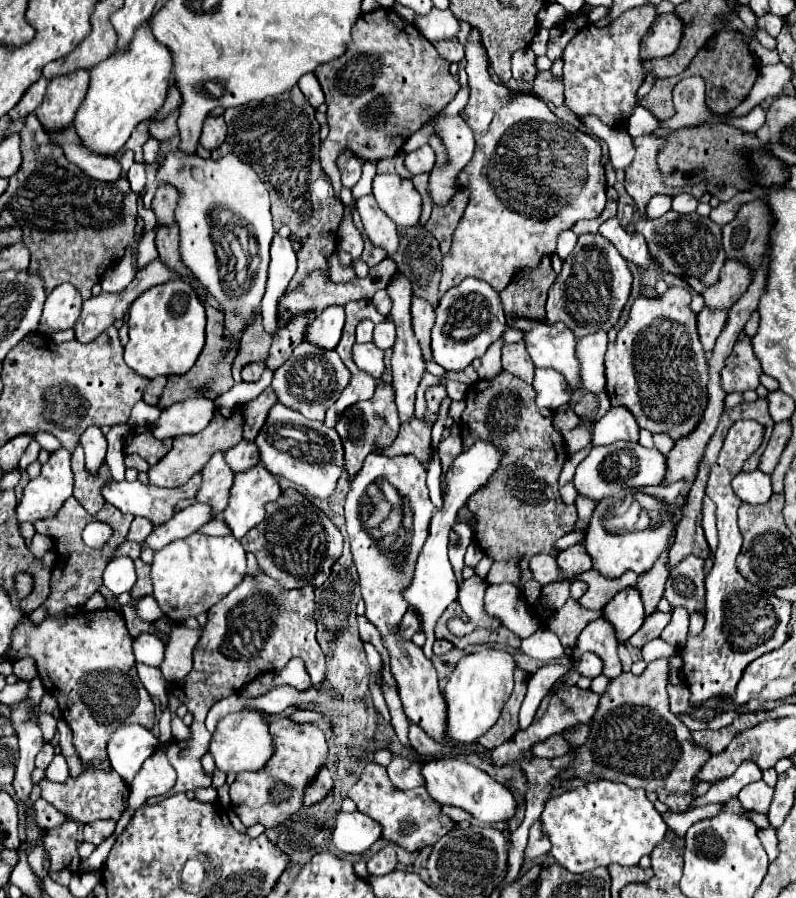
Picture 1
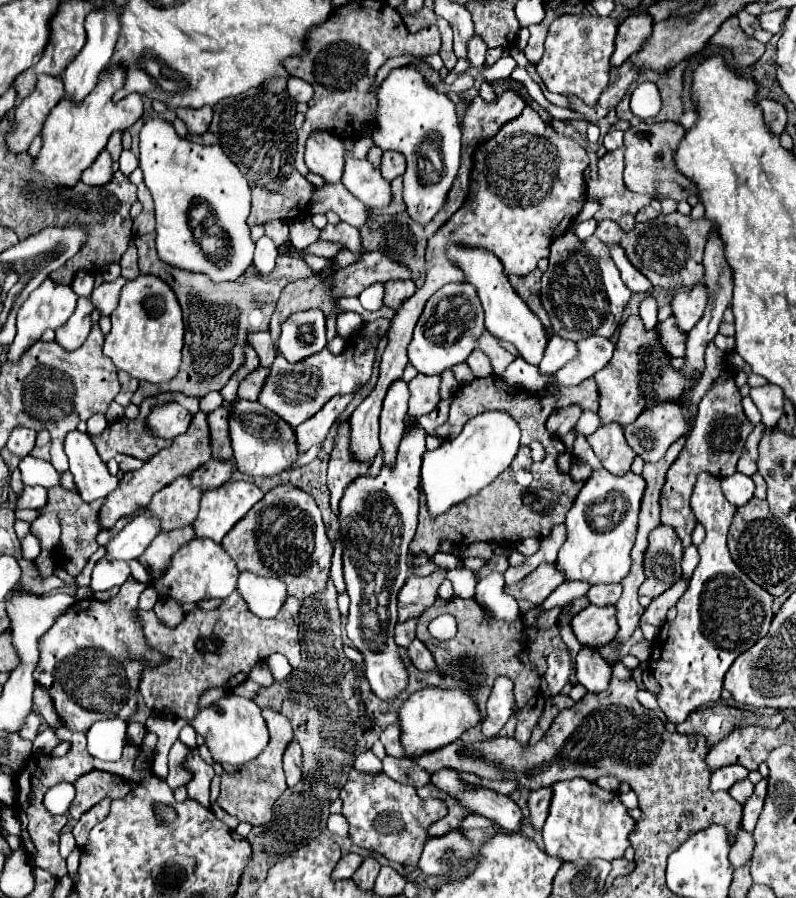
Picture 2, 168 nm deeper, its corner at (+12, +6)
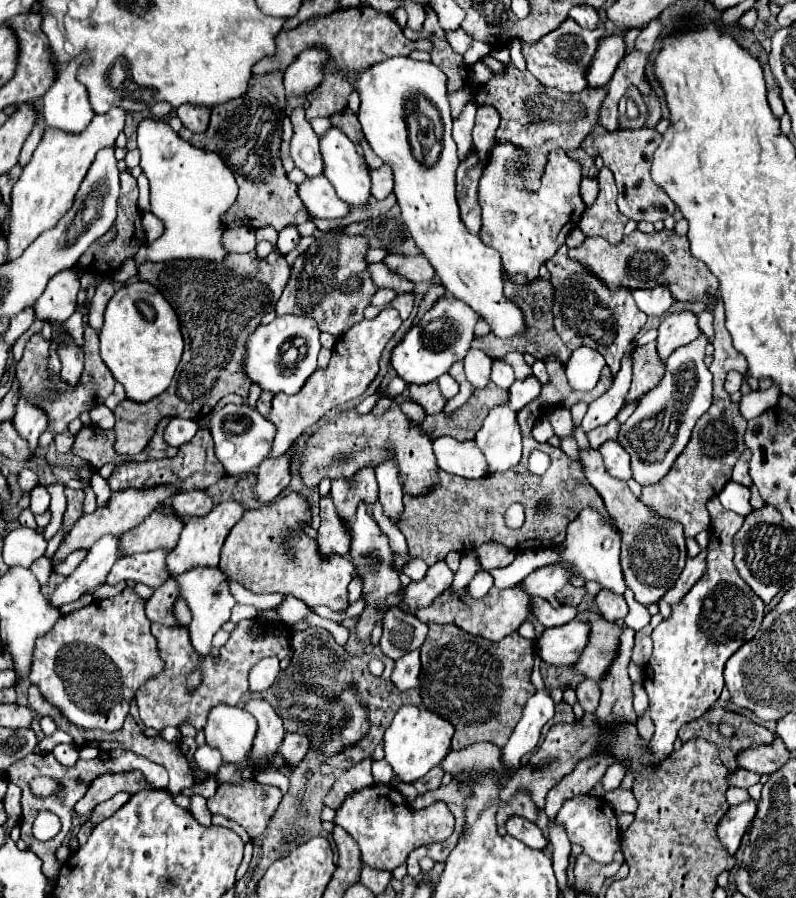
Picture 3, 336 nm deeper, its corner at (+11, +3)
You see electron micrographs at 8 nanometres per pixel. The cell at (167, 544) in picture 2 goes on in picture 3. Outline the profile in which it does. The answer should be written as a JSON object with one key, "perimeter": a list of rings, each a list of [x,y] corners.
{"perimeter":[[[162,549],[122,557],[120,561],[116,561],[116,565],[112,565],[104,583],[116,585],[120,581],[134,581],[158,589],[170,577],[166,571],[166,557],[168,553],[164,553]]]}

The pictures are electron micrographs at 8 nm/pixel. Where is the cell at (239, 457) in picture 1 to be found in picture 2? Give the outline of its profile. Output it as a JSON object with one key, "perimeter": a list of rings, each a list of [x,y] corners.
{"perimeter":[[[211,458],[203,466],[199,466],[199,470],[191,472],[191,484],[199,486],[201,490],[217,488],[217,486],[225,484],[233,476],[235,470],[237,470],[235,460],[219,462],[219,458]]]}

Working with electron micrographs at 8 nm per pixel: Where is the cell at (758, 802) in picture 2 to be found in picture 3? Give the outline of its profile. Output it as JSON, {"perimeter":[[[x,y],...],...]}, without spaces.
{"perimeter":[[[750,799],[742,805],[730,807],[728,813],[724,815],[724,821],[720,821],[720,829],[716,829],[716,833],[720,833],[720,841],[724,841],[724,847],[728,849],[730,855],[736,853],[740,839],[746,833],[754,815],[756,815],[756,801]]]}

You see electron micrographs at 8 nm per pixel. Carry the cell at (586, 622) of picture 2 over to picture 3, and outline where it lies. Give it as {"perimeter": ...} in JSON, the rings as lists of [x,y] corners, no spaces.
{"perimeter":[[[574,619],[562,627],[544,629],[544,633],[534,639],[534,649],[548,665],[574,665],[586,643],[588,625]]]}

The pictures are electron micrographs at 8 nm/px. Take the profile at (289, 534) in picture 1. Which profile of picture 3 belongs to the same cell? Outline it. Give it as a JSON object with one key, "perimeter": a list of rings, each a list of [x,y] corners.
{"perimeter":[[[298,493],[246,511],[224,541],[220,557],[222,573],[252,593],[284,593],[294,595],[310,607],[326,605],[332,611],[348,609],[348,583],[354,577],[354,565],[346,557],[322,557],[316,541],[298,529],[300,523],[308,525],[308,519],[308,503]]]}

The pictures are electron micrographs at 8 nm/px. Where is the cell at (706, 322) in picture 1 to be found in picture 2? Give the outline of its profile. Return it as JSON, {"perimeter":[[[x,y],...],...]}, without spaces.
{"perimeter":[[[667,318],[665,322],[659,324],[659,334],[661,334],[661,342],[665,346],[665,350],[677,358],[683,356],[683,350],[687,348],[687,334],[683,334],[683,330],[679,330],[679,326],[675,326],[675,318]]]}

